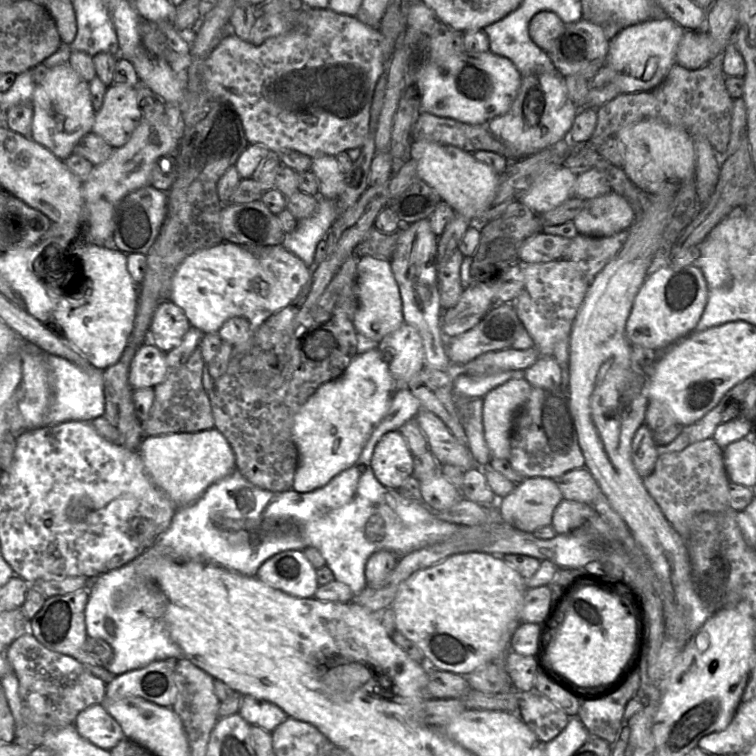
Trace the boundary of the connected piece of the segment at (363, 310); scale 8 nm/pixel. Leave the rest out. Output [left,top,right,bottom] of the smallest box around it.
[353,256,405,342]

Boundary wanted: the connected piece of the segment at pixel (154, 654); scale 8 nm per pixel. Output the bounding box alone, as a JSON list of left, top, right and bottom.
[85,563,182,676]

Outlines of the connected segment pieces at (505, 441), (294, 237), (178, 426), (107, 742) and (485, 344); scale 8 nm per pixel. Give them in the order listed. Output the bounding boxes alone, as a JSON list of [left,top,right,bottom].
[[482,379,531,459],[282,197,337,266],[141,345,215,437],[73,704,125,751],[446,303,521,364]]

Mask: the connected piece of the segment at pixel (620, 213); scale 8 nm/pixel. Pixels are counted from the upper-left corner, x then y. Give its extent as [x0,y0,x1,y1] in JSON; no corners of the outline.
[571,191,635,237]

